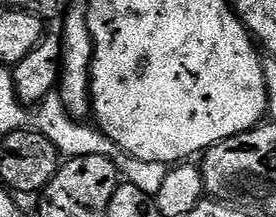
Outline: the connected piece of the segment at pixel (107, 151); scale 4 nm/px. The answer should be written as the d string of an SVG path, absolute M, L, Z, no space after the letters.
M57 94L43 98L37 112L37 127L56 145L63 157L84 158L88 154L100 154L116 165L119 173L124 177L125 183L137 186L140 190L144 190L144 194L149 196L154 197L156 194L160 194L160 185L164 183L164 178L168 178L170 173L167 164L164 162L144 162L140 158L123 152L120 146L116 146L116 142L112 142L112 138L108 138L103 132L99 132L97 127L89 126L90 128L88 128L87 123L79 122L71 117Z

